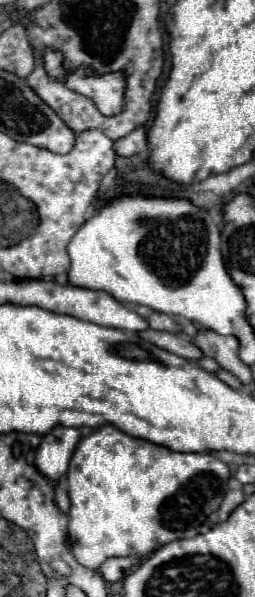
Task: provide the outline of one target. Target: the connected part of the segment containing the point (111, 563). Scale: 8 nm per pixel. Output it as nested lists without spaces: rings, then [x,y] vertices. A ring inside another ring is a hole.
[[[111,557],[107,559],[101,567],[99,573],[107,579],[107,581],[119,581],[123,579],[133,567],[137,565],[137,557]]]

